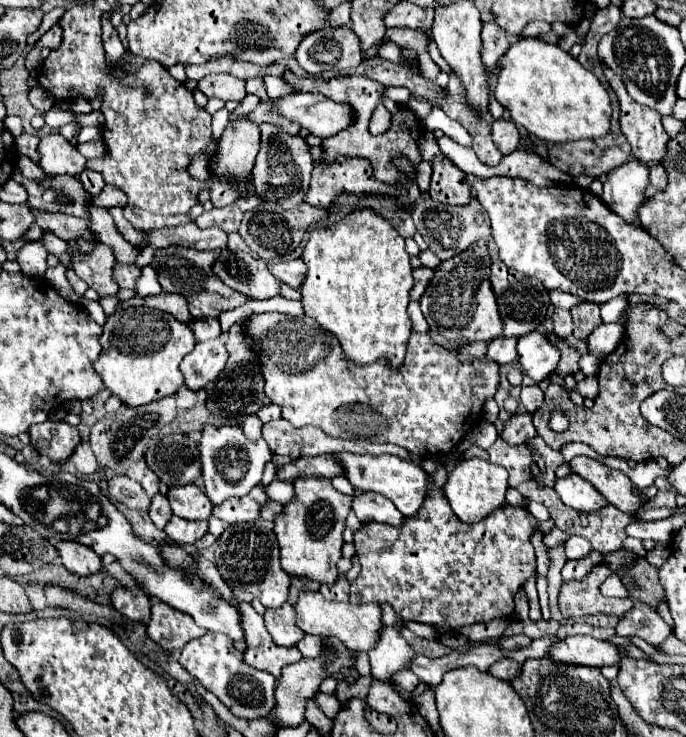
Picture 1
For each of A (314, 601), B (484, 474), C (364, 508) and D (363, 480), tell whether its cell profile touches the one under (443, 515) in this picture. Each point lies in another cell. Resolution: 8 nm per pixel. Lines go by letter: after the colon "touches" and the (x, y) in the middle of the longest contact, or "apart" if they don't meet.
A: touches (363, 604)
B: touches (457, 516)
C: touches (386, 523)
D: touches (424, 498)

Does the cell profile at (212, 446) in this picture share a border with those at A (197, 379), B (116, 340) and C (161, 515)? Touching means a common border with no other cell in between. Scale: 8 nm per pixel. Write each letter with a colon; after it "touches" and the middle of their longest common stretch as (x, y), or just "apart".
A: apart
B: apart
C: apart

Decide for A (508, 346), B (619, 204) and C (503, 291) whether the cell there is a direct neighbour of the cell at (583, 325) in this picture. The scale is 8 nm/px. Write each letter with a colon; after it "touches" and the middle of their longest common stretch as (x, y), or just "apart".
A: apart
B: apart
C: apart

